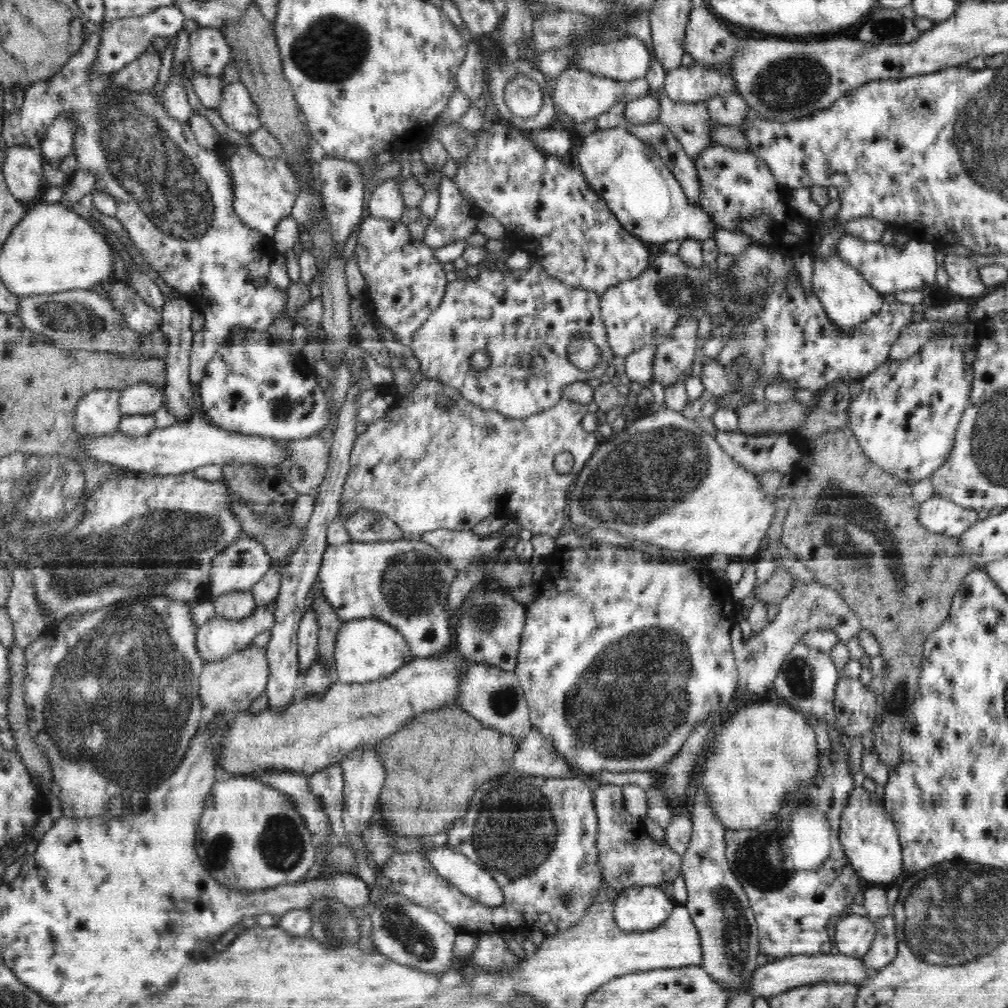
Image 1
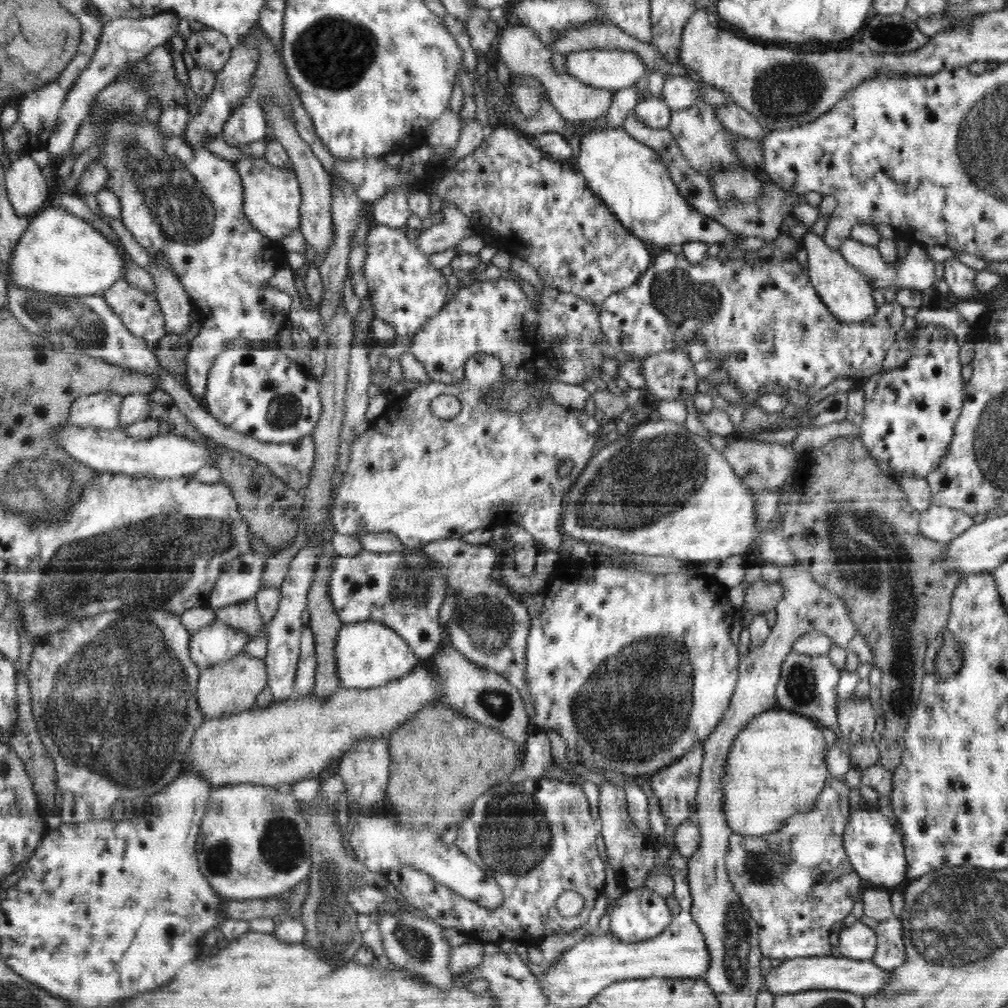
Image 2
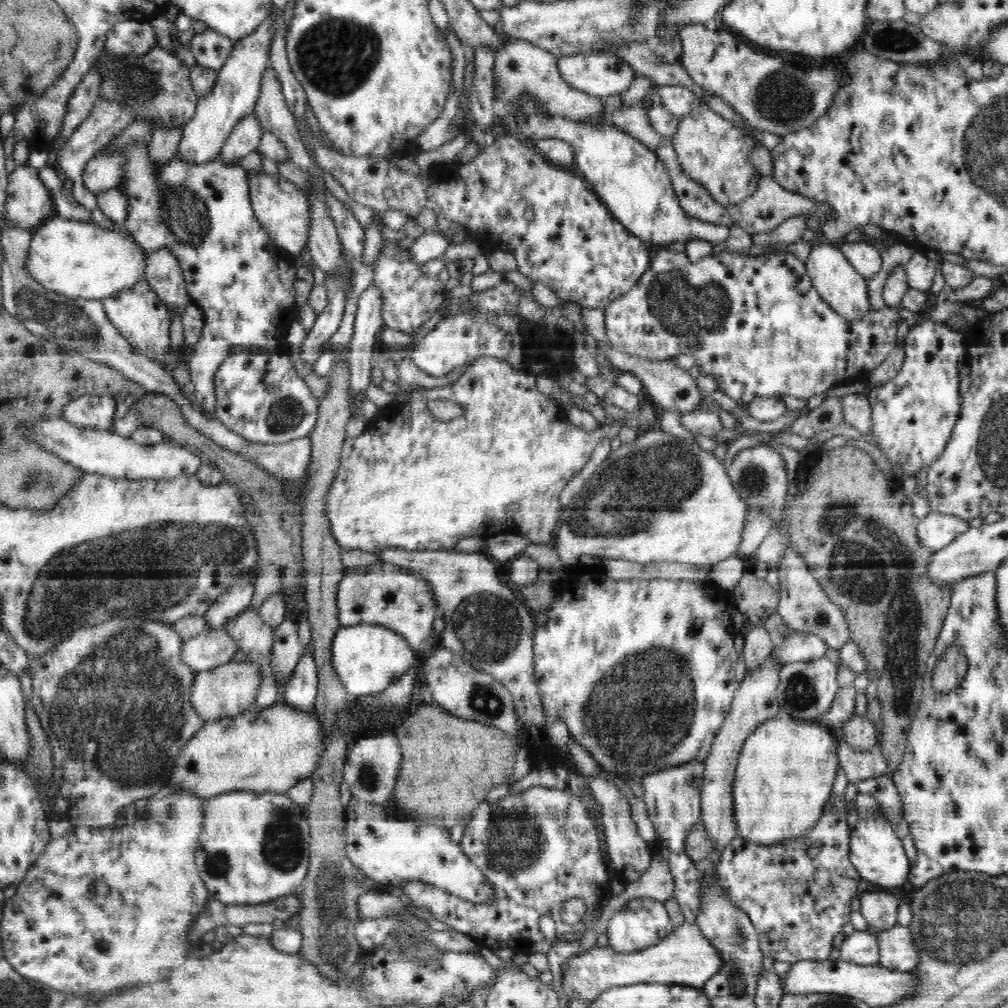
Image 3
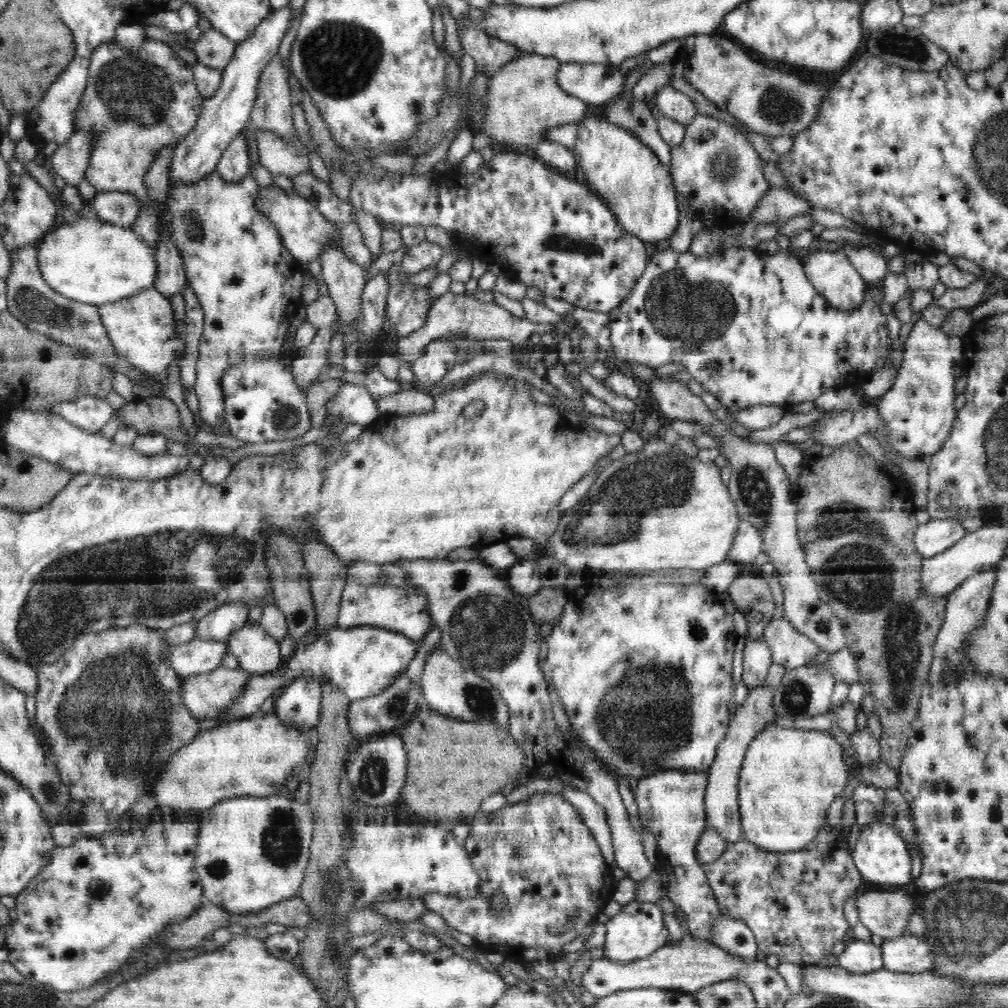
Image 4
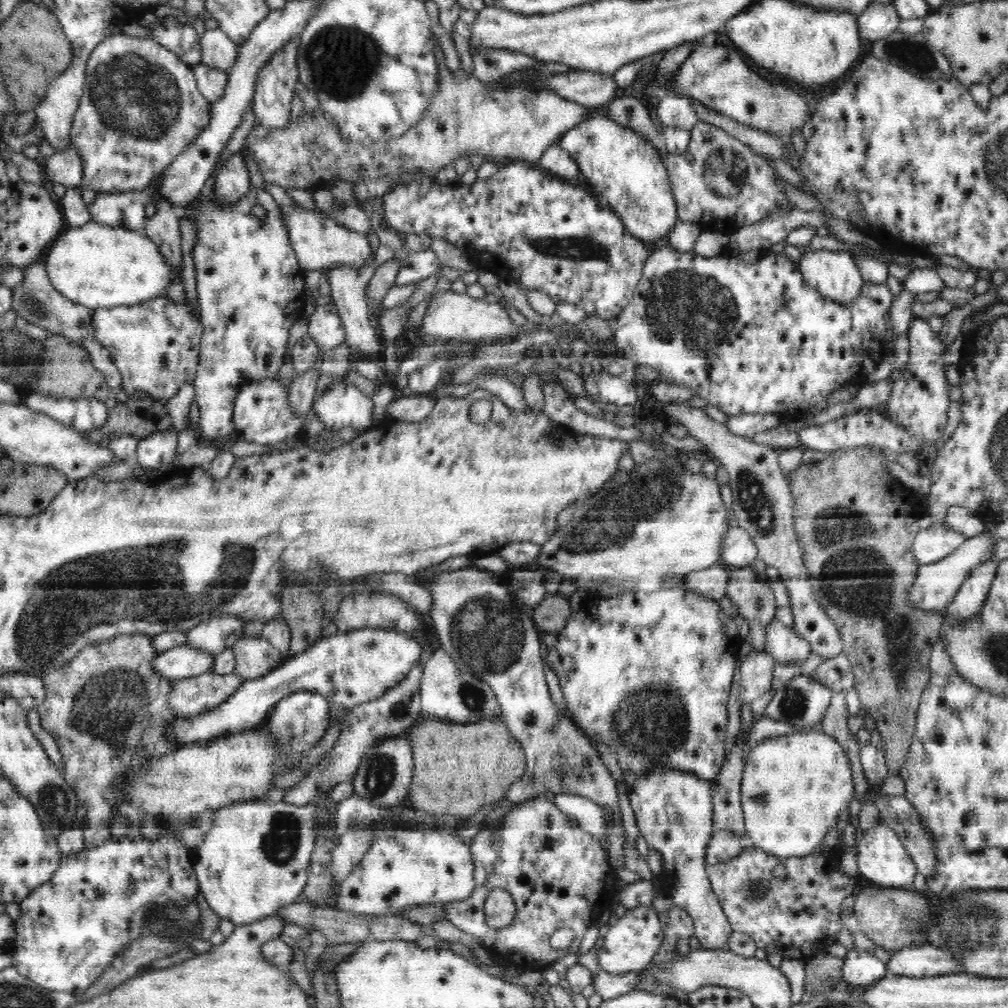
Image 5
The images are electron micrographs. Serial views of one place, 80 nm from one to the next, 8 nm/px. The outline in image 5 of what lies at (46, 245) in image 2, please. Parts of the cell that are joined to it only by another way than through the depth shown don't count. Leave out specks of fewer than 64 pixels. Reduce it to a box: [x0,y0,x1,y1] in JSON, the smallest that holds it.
[42,220,172,310]

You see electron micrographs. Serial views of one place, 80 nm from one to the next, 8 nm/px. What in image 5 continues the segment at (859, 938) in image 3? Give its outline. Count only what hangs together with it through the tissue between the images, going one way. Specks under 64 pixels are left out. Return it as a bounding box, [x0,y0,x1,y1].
[842,946,887,990]

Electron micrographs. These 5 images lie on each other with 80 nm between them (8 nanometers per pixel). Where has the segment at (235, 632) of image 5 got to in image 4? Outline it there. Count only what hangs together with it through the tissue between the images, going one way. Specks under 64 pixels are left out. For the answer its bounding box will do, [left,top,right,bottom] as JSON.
[195,601,248,642]

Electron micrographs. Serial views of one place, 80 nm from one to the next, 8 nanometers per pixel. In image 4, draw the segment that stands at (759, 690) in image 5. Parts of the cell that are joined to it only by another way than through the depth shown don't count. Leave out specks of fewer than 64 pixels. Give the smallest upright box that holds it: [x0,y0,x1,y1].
[741,637,773,689]

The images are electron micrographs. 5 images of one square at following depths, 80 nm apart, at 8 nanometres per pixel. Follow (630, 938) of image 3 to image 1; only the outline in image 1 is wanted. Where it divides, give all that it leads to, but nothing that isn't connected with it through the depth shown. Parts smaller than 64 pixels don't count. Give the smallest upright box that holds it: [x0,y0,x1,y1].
[614,886,674,932]

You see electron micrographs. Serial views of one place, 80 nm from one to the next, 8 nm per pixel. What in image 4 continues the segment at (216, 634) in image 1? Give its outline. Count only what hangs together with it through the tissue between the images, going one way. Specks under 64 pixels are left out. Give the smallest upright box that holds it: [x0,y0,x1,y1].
[169,639,229,678]

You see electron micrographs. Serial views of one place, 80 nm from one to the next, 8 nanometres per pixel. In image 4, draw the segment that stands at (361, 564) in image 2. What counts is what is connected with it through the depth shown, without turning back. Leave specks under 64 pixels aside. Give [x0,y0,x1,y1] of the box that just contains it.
[337,580,432,642]

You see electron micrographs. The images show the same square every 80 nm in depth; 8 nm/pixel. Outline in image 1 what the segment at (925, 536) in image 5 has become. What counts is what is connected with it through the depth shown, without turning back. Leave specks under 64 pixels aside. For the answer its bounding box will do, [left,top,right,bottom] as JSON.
[919,495,979,537]

